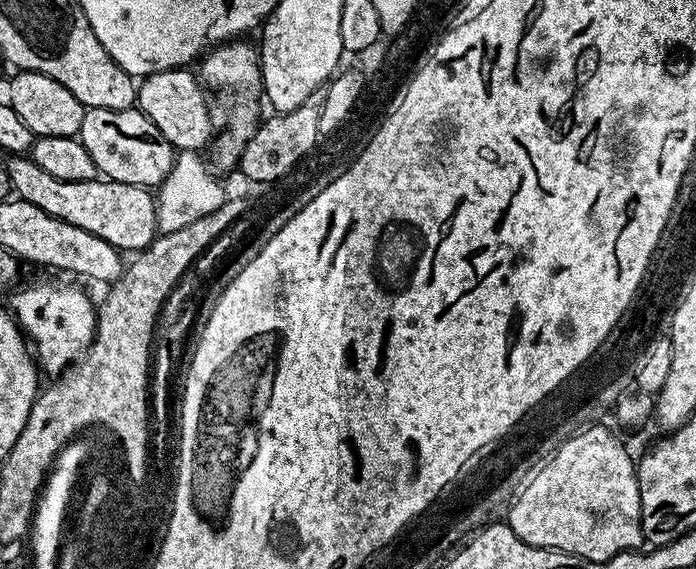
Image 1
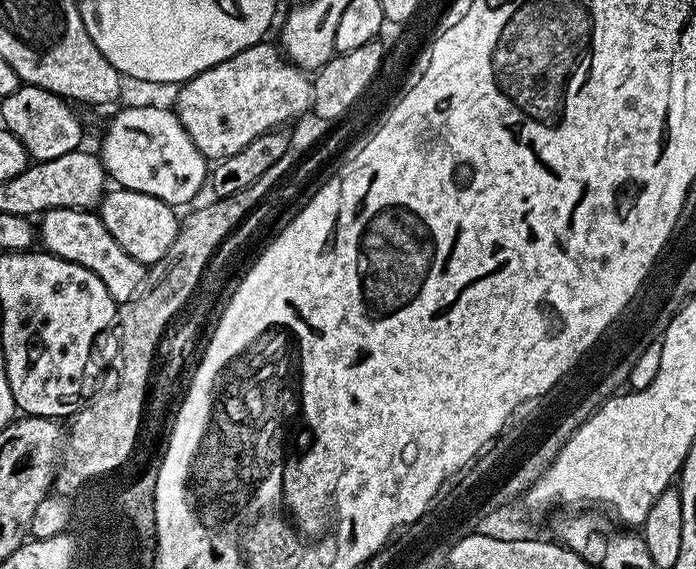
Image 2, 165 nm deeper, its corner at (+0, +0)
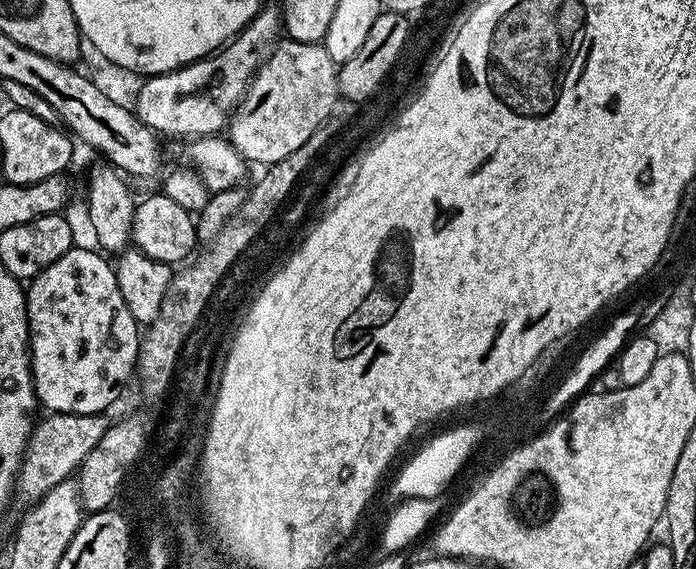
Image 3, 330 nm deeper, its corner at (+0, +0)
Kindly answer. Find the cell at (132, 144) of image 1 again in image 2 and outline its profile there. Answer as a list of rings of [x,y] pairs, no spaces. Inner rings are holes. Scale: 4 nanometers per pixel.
[[[140,104],[137,108],[124,108],[108,124],[104,141],[98,148],[104,170],[115,183],[142,194],[150,194],[173,206],[191,205],[200,187],[205,187],[210,176],[210,164],[194,146],[190,134],[182,126],[171,107],[155,108]]]

